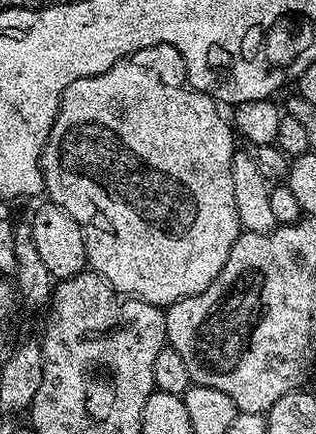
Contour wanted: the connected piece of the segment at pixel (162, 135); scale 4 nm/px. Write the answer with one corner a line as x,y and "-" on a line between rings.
122,60
115,63
107,72
96,74
95,76
87,76
83,80
75,80
75,84
67,84
67,88
61,97
59,104
59,112
55,124
49,133
49,139
45,145
45,150
41,154
41,170
45,174
45,194
48,201
54,202
55,205
61,206
63,212
67,212
67,216
71,216
71,220
75,220
75,224
79,224
79,228
85,237
85,256
87,259
87,266
92,273
101,275
110,286
119,294
132,296
135,298
142,298
144,302
150,302
153,306
167,308
172,302
178,302
184,298
195,296
199,292
203,292
215,280
215,276
219,276
219,272
223,268
223,264
227,264
227,256
231,256
231,248
235,244
235,240
241,233
243,233
241,225
239,224
239,212
235,208
235,188
231,188
231,160
235,153
235,131
231,125
230,119
221,115
222,107
214,102
212,98
208,98
203,92
192,88
168,87
158,80
154,73
148,69
143,68
142,63
137,63
137,60

